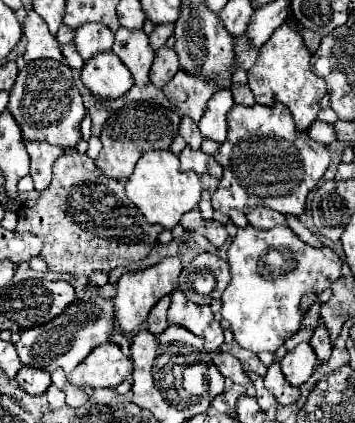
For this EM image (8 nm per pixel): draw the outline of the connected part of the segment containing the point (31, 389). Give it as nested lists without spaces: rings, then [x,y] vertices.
[[[24,365],[24,367],[18,371],[16,379],[18,379],[20,387],[22,387],[26,393],[30,393],[30,395],[42,395],[42,393],[48,389],[48,385],[52,383],[48,371],[44,371],[44,369],[34,369],[34,367],[30,367],[30,365]]]

